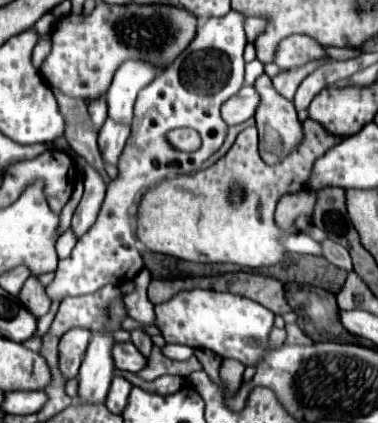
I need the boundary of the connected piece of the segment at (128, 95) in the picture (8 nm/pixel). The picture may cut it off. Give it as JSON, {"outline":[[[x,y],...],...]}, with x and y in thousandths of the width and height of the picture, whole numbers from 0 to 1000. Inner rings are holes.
{"outline":[[[333,142],[302,175],[286,208],[286,274],[323,293],[349,293],[349,260],[365,217],[407,189],[418,156],[381,142]]]}

